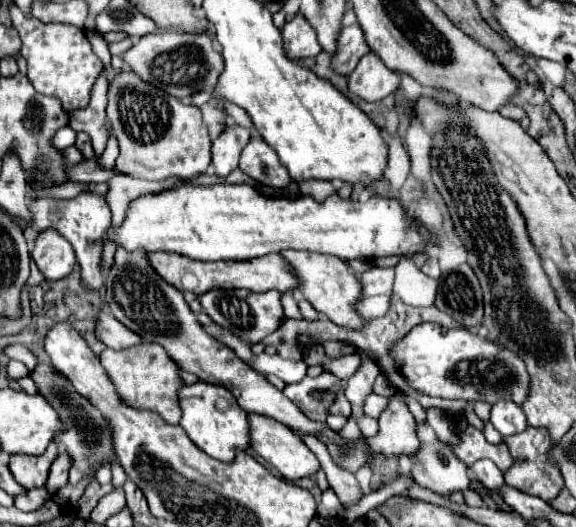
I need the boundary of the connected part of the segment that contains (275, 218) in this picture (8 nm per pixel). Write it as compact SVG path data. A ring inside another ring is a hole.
M218 182L212 186L188 184L134 198L126 210L124 222L118 228L110 226L102 244L108 240L126 252L134 252L138 248L146 252L162 250L182 254L192 260L200 260L198 256L204 256L202 262L218 262L250 260L288 248L332 254L340 260L378 258L390 254L406 256L420 252L428 242L428 236L418 228L408 228L404 208L398 200L372 196L368 202L354 202L342 200L338 194L332 194L324 202L316 202L312 196L270 198L248 184Z

